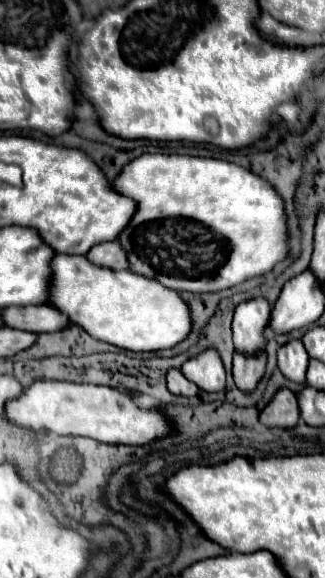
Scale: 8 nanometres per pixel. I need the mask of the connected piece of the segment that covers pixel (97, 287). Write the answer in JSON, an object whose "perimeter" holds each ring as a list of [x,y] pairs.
{"perimeter":[[[53,255],[51,273],[51,301],[47,301],[47,305],[59,309],[65,317],[69,317],[71,325],[87,329],[87,333],[91,333],[91,337],[99,337],[99,341],[107,341],[127,351],[161,351],[177,345],[191,331],[189,307],[181,301],[177,291],[167,289],[157,281],[145,279],[131,271],[111,271],[97,267],[83,255]]]}

